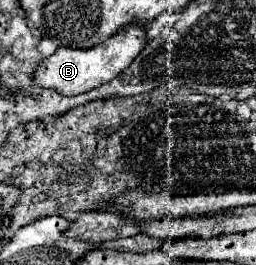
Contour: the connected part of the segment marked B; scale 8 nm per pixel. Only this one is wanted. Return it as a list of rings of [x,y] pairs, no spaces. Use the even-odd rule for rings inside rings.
[[[126,27],[126,31],[118,31],[114,39],[102,43],[102,47],[94,47],[94,51],[74,51],[68,47],[56,49],[56,53],[44,59],[34,71],[34,85],[44,89],[54,89],[60,95],[80,95],[90,89],[96,89],[108,81],[112,81],[120,71],[124,71],[134,57],[146,45],[146,27]]]

